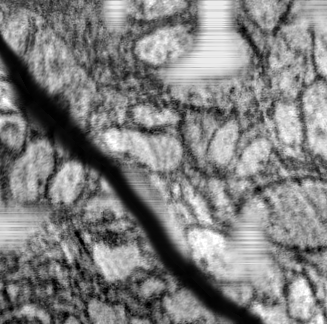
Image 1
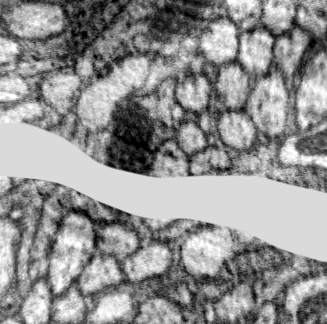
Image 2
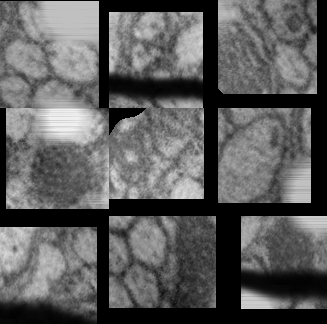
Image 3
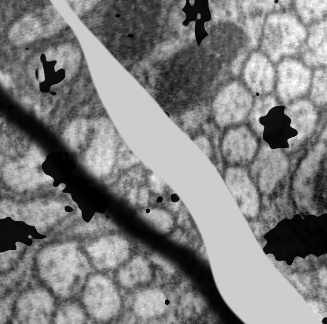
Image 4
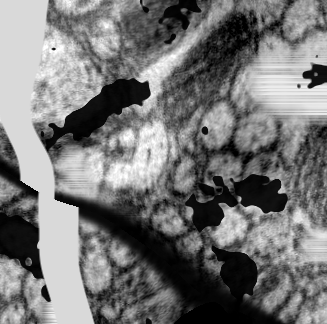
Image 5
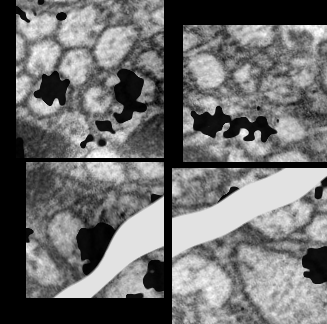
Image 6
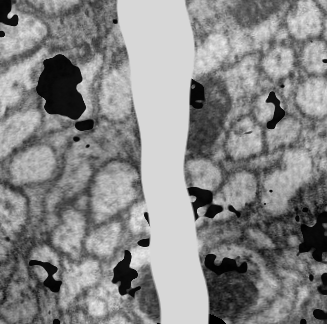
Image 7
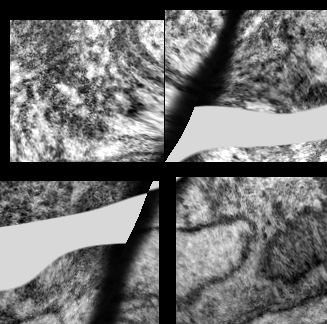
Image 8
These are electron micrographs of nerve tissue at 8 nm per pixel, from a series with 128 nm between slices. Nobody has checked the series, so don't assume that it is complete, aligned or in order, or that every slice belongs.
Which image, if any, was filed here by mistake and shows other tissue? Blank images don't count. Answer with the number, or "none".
8

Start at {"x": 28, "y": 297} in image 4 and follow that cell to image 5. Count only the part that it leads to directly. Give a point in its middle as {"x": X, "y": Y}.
{"x": 9, "y": 272}

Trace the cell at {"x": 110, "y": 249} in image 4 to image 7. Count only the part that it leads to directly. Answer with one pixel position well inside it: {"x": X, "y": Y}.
{"x": 202, "y": 175}

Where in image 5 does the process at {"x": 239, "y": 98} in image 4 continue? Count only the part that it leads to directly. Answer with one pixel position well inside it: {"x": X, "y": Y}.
{"x": 215, "y": 129}

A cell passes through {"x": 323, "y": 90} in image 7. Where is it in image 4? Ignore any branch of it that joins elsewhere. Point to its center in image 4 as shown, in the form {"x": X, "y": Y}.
{"x": 247, "y": 197}

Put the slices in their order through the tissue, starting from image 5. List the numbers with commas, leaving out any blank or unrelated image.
5, 3, 4, 6, 1, 2, 7

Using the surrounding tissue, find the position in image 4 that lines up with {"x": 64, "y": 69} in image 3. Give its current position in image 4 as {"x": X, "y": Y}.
{"x": 68, "y": 278}

